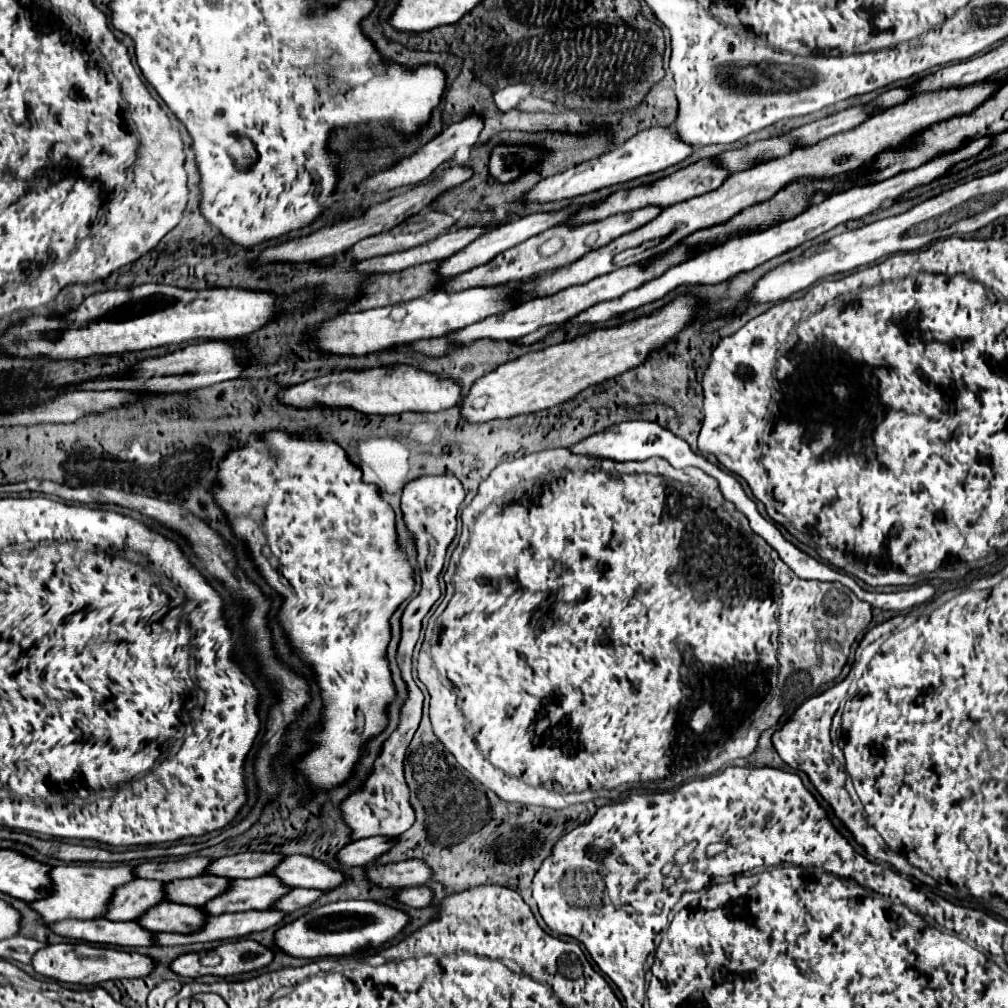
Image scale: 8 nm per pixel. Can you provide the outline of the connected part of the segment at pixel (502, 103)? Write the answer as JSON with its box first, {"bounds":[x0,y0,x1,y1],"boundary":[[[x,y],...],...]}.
{"bounds":[494,82,532,112],"boundary":[[[522,82],[510,84],[510,86],[502,88],[502,90],[498,90],[498,92],[494,94],[494,102],[496,102],[498,112],[508,112],[508,110],[512,110],[522,98],[530,96],[530,92],[532,92],[532,86],[530,86],[530,84],[522,84]]]}

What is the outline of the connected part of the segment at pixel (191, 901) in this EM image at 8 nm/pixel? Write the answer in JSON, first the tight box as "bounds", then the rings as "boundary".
{"bounds":[164,876,228,908],"boundary":[[[194,876],[194,878],[184,878],[184,880],[172,880],[164,884],[164,900],[176,902],[176,904],[186,904],[194,908],[202,908],[208,900],[216,898],[220,892],[228,888],[226,878],[218,876]]]}

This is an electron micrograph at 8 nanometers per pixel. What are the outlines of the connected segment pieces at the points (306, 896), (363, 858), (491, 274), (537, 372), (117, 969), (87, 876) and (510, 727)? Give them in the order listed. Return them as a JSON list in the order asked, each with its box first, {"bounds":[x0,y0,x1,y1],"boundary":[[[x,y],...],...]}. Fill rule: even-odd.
[{"bounds":[272,888,320,914],"boundary":[[[296,888],[296,890],[290,890],[288,894],[284,894],[280,900],[276,900],[276,904],[272,908],[280,910],[284,914],[292,914],[292,912],[298,912],[298,910],[310,906],[318,896],[320,896],[320,890]]]},{"bounds":[336,836,396,866],"boundary":[[[384,836],[356,840],[356,842],[346,844],[336,854],[336,860],[344,866],[366,866],[366,864],[378,860],[384,852],[388,852],[392,848],[392,844],[396,844],[396,840],[384,838]]]},{"bounds":[436,206,660,292],"boundary":[[[646,206],[646,208],[634,210],[634,212],[610,216],[606,220],[600,220],[600,222],[594,222],[594,224],[584,224],[580,228],[562,228],[562,226],[560,228],[550,228],[548,232],[540,232],[540,234],[524,240],[522,244],[516,244],[516,246],[500,252],[500,256],[492,258],[488,264],[482,264],[480,268],[472,268],[472,270],[460,274],[460,276],[440,280],[436,290],[464,292],[468,288],[502,286],[502,284],[510,284],[510,282],[522,282],[522,280],[528,280],[528,278],[534,278],[534,276],[540,276],[540,274],[548,274],[556,268],[562,268],[562,266],[568,266],[568,264],[580,260],[580,256],[612,242],[616,236],[622,236],[624,232],[632,232],[632,230],[648,224],[658,214],[660,214],[658,206]]]},{"bounds":[460,296,704,424],"boundary":[[[678,296],[674,302],[650,316],[620,324],[616,328],[594,330],[586,336],[578,336],[570,342],[562,342],[540,352],[528,352],[478,378],[460,404],[460,416],[464,422],[482,424],[558,406],[588,386],[600,384],[608,378],[624,374],[630,368],[640,366],[650,350],[670,342],[698,314],[704,314],[704,308],[698,308],[694,298]]]},{"bounds":[32,944,154,986],"boundary":[[[50,944],[36,952],[32,958],[32,968],[58,982],[66,984],[82,984],[82,986],[98,986],[106,980],[120,980],[120,978],[142,978],[148,976],[154,968],[154,962],[148,956],[122,952],[114,948],[102,948],[92,944]]]},{"bounds":[28,864,134,922],"boundary":[[[74,864],[74,866],[54,866],[50,870],[50,880],[52,880],[52,892],[46,898],[34,900],[28,906],[44,918],[44,922],[56,922],[56,920],[66,920],[66,918],[78,918],[78,920],[90,920],[104,916],[108,908],[108,900],[112,892],[120,886],[126,884],[128,880],[134,880],[132,876],[132,866],[130,864],[120,864],[120,866],[88,866],[88,864]]]},{"bounds":[416,448,872,808],"boundary":[[[566,448],[546,450],[546,452],[530,454],[520,460],[504,462],[496,466],[486,480],[480,482],[478,494],[474,496],[472,504],[462,510],[464,528],[466,530],[472,528],[472,532],[454,574],[456,596],[452,596],[450,604],[438,618],[438,626],[440,626],[438,642],[436,638],[432,638],[432,652],[430,656],[418,656],[416,670],[420,682],[428,688],[430,694],[430,720],[434,734],[454,754],[460,766],[464,766],[486,788],[494,790],[502,800],[548,806],[548,808],[564,808],[584,802],[586,798],[594,800],[598,796],[618,800],[626,792],[630,794],[666,792],[686,784],[688,780],[692,780],[692,776],[706,778],[718,772],[730,760],[746,758],[748,754],[752,754],[762,730],[776,726],[784,714],[790,714],[802,704],[802,696],[804,700],[808,700],[842,672],[850,654],[850,646],[872,620],[872,608],[862,600],[858,600],[850,588],[844,588],[844,584],[804,580],[798,578],[794,572],[790,572],[788,582],[778,580],[780,592],[776,594],[774,562],[770,554],[758,542],[758,536],[750,532],[748,526],[744,526],[742,522],[738,522],[736,526],[736,518],[728,510],[722,510],[724,506],[716,492],[718,492],[716,482],[698,468],[684,468],[684,470],[670,468],[668,476],[660,476],[660,472],[604,472],[604,468],[596,468],[596,464],[592,462],[586,464],[584,456],[574,456]],[[826,592],[828,594],[832,592],[832,606],[824,606],[822,602]],[[436,670],[440,672],[442,680],[438,678]],[[736,684],[738,684],[738,692],[744,694],[744,706],[740,706],[736,712],[732,710],[730,716],[728,692],[732,692]],[[776,686],[778,686],[778,694],[772,698]],[[768,700],[772,700],[776,708],[766,708]],[[706,704],[712,706],[712,710],[716,712],[714,722],[708,724],[706,732],[694,732],[690,728],[690,720],[694,712]],[[760,708],[764,708],[764,714],[756,724],[756,712],[760,712]]]}]

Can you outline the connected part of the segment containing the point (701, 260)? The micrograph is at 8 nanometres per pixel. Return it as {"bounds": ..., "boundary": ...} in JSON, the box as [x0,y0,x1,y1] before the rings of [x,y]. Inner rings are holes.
{"bounds":[568,136,992,326],"boundary":[[[990,136],[972,140],[964,148],[960,148],[956,152],[950,152],[950,154],[944,154],[944,156],[938,156],[938,158],[930,160],[928,164],[922,164],[920,168],[902,172],[902,174],[898,174],[894,178],[888,178],[888,180],[882,180],[878,184],[870,184],[870,186],[864,186],[864,188],[850,188],[850,190],[846,190],[842,194],[830,196],[828,200],[824,200],[824,204],[816,204],[816,206],[808,208],[806,212],[802,212],[800,216],[796,216],[792,220],[776,224],[776,226],[772,226],[772,228],[768,228],[764,232],[756,232],[752,236],[744,236],[744,240],[728,240],[728,242],[724,242],[724,244],[720,244],[720,246],[716,246],[712,250],[696,254],[688,262],[672,266],[668,272],[664,272],[656,280],[648,280],[648,284],[642,284],[640,288],[634,288],[632,292],[626,292],[624,296],[620,296],[616,300],[600,302],[596,306],[588,308],[588,312],[580,312],[578,316],[574,316],[568,322],[576,324],[576,326],[578,324],[608,322],[608,320],[612,320],[616,316],[622,316],[622,314],[626,314],[630,310],[636,310],[636,308],[640,308],[644,304],[650,304],[654,300],[664,298],[668,292],[676,290],[678,286],[688,286],[688,284],[692,284],[692,286],[714,286],[714,284],[720,284],[724,280],[730,280],[730,278],[734,278],[740,272],[748,272],[748,270],[752,270],[752,268],[756,268],[756,266],[760,266],[760,264],[764,264],[764,262],[768,262],[768,260],[772,260],[772,258],[776,258],[776,256],[780,256],[780,254],[784,254],[784,252],[788,252],[788,250],[792,250],[796,246],[800,246],[800,244],[804,244],[806,240],[818,238],[820,234],[832,230],[838,224],[862,218],[862,216],[878,210],[880,204],[884,200],[888,200],[888,198],[896,198],[896,196],[900,196],[900,194],[904,194],[904,192],[908,192],[908,190],[912,190],[916,186],[928,184],[928,182],[944,176],[950,170],[950,166],[954,166],[954,164],[958,164],[962,160],[968,160],[972,156],[978,156],[990,144],[990,140],[992,140]]]}

